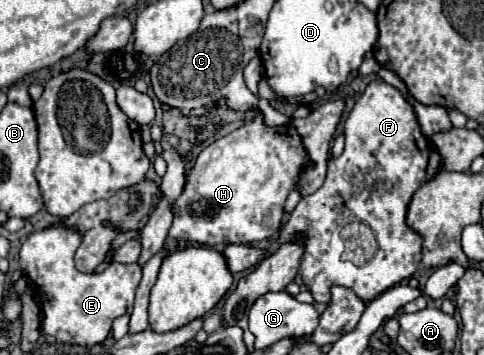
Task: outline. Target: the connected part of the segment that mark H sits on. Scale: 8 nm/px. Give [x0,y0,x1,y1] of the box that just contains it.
[169,115,307,247]

